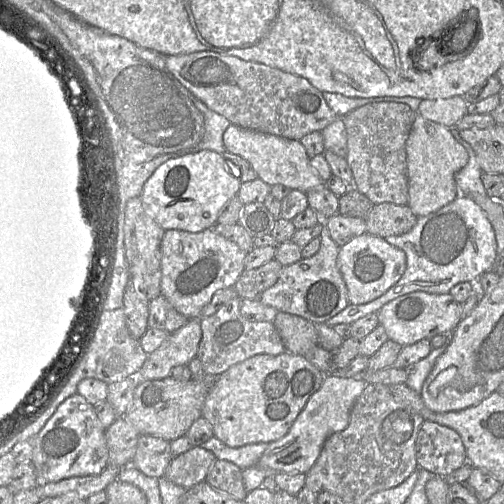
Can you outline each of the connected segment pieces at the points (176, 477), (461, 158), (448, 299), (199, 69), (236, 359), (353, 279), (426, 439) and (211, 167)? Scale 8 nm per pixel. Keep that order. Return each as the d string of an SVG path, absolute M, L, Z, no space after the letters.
M193 446L187 452L172 458L164 477L176 485L189 489L206 477L217 458L201 446Z
M416 114L406 141L408 170L408 206L417 217L438 211L460 193L455 175L469 160L466 149L452 136L447 127Z
M423 291L412 292L388 302L379 310L378 317L388 339L402 347L422 339L431 340L437 334L452 333L463 318L460 303L450 293L432 294Z
M200 51L166 55L165 63L170 73L209 109L224 116L231 124L245 129L300 140L311 132L322 131L338 118L326 103L323 93L306 78L261 62L217 52Z
M236 296L235 298L233 298L232 300L228 301L227 303L225 303L216 313L214 313L213 315L206 317L206 318L197 318L201 320L201 329L202 329L202 338L199 344L199 348L198 348L198 353L197 353L197 357L200 359L200 361L202 362L203 365L203 369L204 372L206 374L206 377L208 378L217 378L218 376L220 376L222 373L224 373L225 371L227 371L230 367L245 361L246 359L249 359L255 355L258 354L268 354L268 355L273 355L273 356L277 356L280 355L284 352L286 352L286 348L284 346L284 343L277 331L277 329L275 328L273 322L258 322L258 321L249 321L247 319L245 319L241 312L240 312L240 304L241 304L241 298Z
M364 233L340 247L338 268L347 287L349 303L366 304L383 295L399 281L406 270L406 254L385 239Z
M424 420L416 438L416 460L420 469L446 477L467 462L460 435L453 429Z
M202 150L162 163L149 177L141 193L142 202L164 230L200 232L211 229L227 203L235 197L241 181L229 172L222 154Z

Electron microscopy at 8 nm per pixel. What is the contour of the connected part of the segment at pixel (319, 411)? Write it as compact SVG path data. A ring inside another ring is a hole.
M326 375L322 386L310 397L288 433L283 438L269 443L254 467L276 473L306 474L318 459L326 439L348 426L351 409L367 385L368 383L360 378Z

